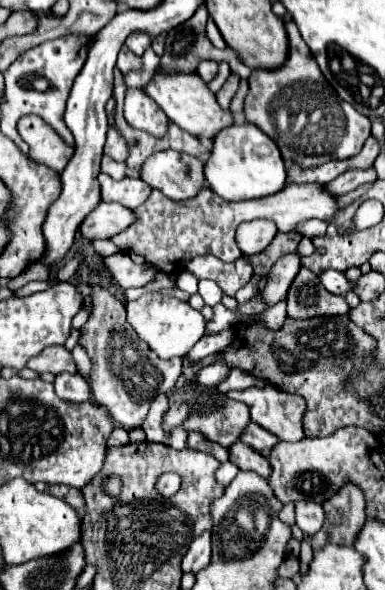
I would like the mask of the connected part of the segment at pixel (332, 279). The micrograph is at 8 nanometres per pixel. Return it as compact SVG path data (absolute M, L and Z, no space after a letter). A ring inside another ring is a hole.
M322 270L320 274L318 274L318 278L320 278L320 282L324 284L324 288L328 290L328 292L332 292L332 294L346 294L348 290L352 290L352 286L354 284L350 284L348 280L346 280L346 276L344 276L344 272L338 272L338 270Z

